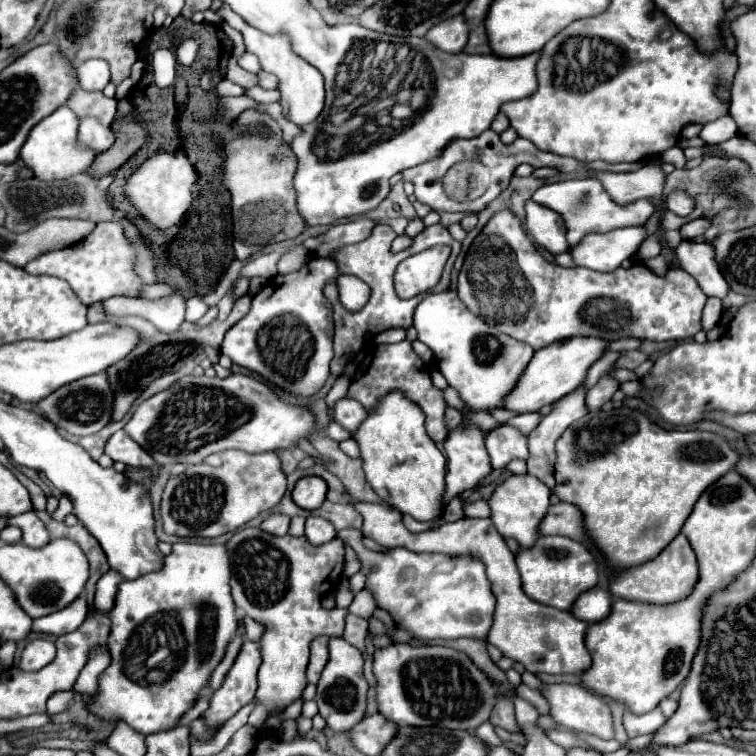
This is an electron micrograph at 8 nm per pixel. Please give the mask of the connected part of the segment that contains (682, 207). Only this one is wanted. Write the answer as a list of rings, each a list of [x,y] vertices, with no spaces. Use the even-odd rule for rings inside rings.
[[[674,192],[668,196],[668,208],[678,216],[688,216],[694,210],[694,200],[684,192]]]

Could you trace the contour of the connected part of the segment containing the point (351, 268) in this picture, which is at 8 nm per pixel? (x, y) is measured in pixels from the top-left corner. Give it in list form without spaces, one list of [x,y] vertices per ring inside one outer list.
[[[378,224],[378,226],[372,230],[370,238],[366,238],[366,240],[362,240],[362,242],[358,242],[358,244],[352,244],[352,246],[344,246],[344,248],[340,248],[340,250],[336,250],[336,252],[332,254],[332,258],[334,258],[336,264],[338,264],[338,272],[340,272],[340,274],[352,274],[352,276],[358,276],[360,280],[364,280],[364,282],[370,286],[372,296],[370,296],[368,304],[366,304],[360,312],[348,312],[348,310],[342,310],[342,304],[336,300],[336,294],[338,294],[336,280],[330,280],[330,282],[326,284],[324,296],[326,296],[328,302],[332,304],[334,324],[336,324],[336,330],[334,330],[334,360],[332,360],[330,368],[344,368],[344,366],[348,364],[348,360],[350,360],[356,352],[360,352],[374,334],[384,332],[384,330],[388,330],[388,328],[410,328],[410,326],[412,326],[412,314],[414,314],[416,306],[424,300],[424,294],[418,294],[418,296],[414,296],[414,298],[410,298],[410,300],[402,300],[402,298],[396,296],[392,276],[394,276],[394,272],[396,272],[396,266],[398,266],[404,258],[408,258],[408,256],[412,256],[412,254],[416,254],[416,252],[422,252],[422,250],[434,248],[434,246],[438,246],[438,244],[450,246],[450,248],[452,248],[452,254],[450,254],[450,258],[448,258],[448,262],[446,262],[442,280],[438,282],[438,286],[432,288],[432,292],[442,292],[442,290],[446,290],[446,288],[450,286],[450,270],[452,270],[452,266],[454,266],[456,256],[460,254],[460,242],[456,242],[442,224],[428,226],[424,232],[420,232],[420,234],[414,238],[414,244],[412,244],[408,250],[398,252],[398,254],[394,254],[394,252],[390,250],[390,244],[392,244],[394,238],[396,238],[396,234],[394,234],[394,230],[392,230],[390,226]]]

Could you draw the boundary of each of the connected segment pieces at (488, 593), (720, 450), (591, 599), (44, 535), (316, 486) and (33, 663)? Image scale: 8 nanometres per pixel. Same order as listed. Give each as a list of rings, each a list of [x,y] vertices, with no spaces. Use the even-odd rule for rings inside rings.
[[[342,530],[338,538],[352,546],[362,562],[362,568],[374,568],[368,574],[366,590],[370,590],[380,608],[384,608],[398,628],[410,630],[418,638],[486,638],[496,598],[486,578],[486,568],[480,558],[470,554],[448,556],[440,552],[410,552],[404,548],[394,548],[386,554],[372,552],[362,544],[362,534],[358,530]]]
[[[622,406],[622,408],[614,408],[610,412],[592,412],[592,414],[586,414],[584,418],[580,418],[578,422],[574,422],[564,434],[562,438],[556,442],[556,496],[560,496],[560,500],[564,502],[570,502],[570,504],[576,504],[582,512],[584,512],[584,524],[586,524],[586,530],[590,532],[590,538],[596,542],[598,550],[608,556],[608,560],[618,568],[630,568],[630,566],[638,566],[646,560],[652,560],[654,556],[658,556],[662,552],[662,548],[672,542],[672,538],[680,532],[682,524],[686,522],[686,518],[690,516],[696,500],[700,498],[700,494],[710,486],[714,484],[722,474],[728,474],[732,470],[732,464],[736,464],[736,456],[740,456],[730,444],[728,440],[722,436],[722,434],[716,434],[716,432],[702,432],[702,430],[666,430],[654,422],[650,422],[640,410],[632,410],[628,406]]]
[[[596,586],[596,588],[590,588],[588,592],[582,592],[582,596],[572,606],[572,612],[576,614],[576,618],[594,624],[604,620],[610,608],[612,608],[610,590],[604,586]]]
[[[26,512],[20,516],[14,516],[8,520],[10,526],[20,526],[26,534],[26,544],[32,548],[40,548],[42,544],[48,544],[50,534],[44,526],[44,522],[34,514],[34,512]]]
[[[306,476],[306,478],[300,478],[296,482],[292,498],[294,498],[294,502],[300,508],[304,508],[304,510],[316,510],[326,500],[326,492],[328,492],[328,486],[326,486],[326,482],[322,478],[318,478],[318,476]]]
[[[34,640],[24,648],[18,668],[24,670],[24,672],[34,672],[34,670],[44,668],[50,660],[54,660],[54,656],[56,656],[54,642],[50,642],[50,640]]]

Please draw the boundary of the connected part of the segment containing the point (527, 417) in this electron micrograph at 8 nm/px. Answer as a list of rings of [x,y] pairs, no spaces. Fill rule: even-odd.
[[[532,412],[532,414],[520,414],[520,416],[512,418],[512,420],[508,420],[508,424],[512,424],[514,428],[518,428],[524,436],[528,436],[538,426],[538,422],[540,422],[540,414],[536,414],[536,412]]]

